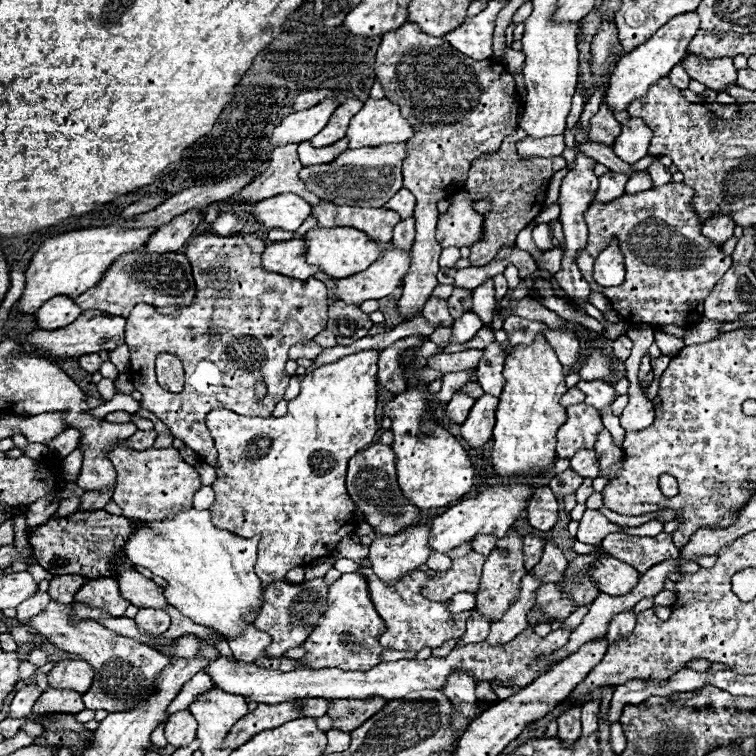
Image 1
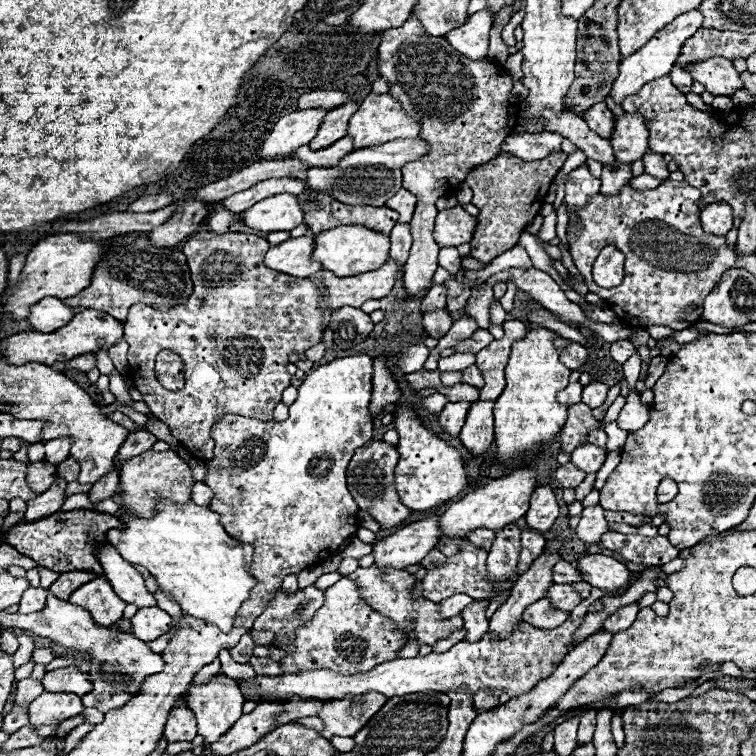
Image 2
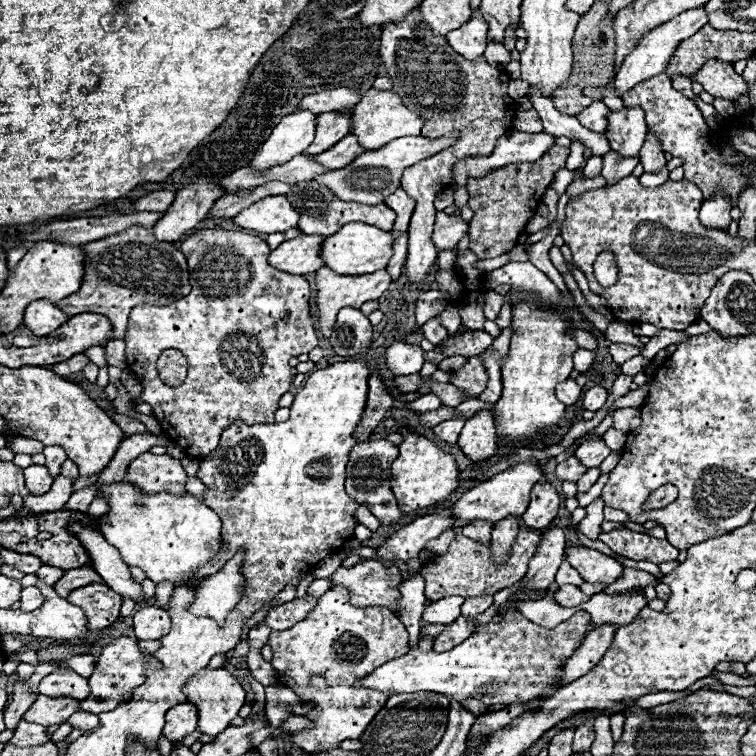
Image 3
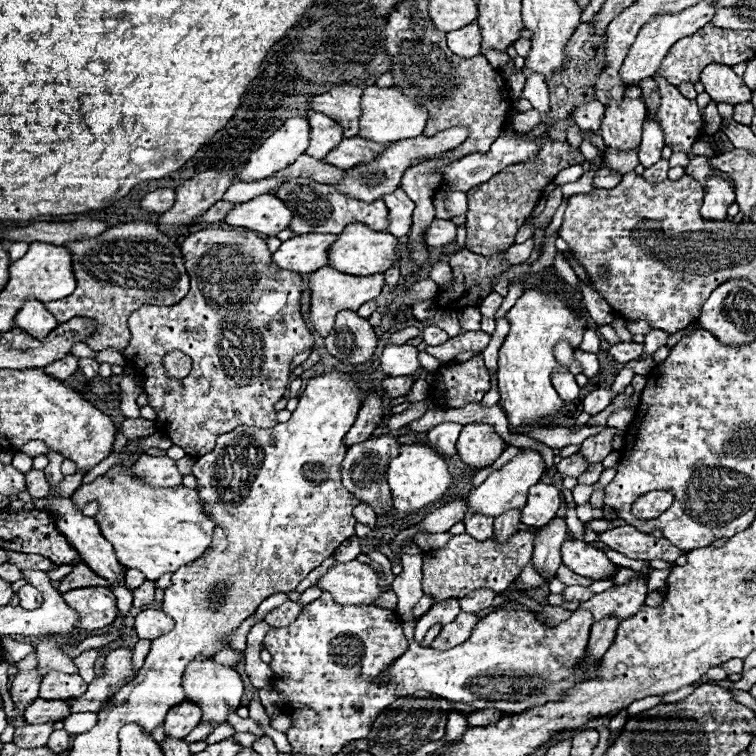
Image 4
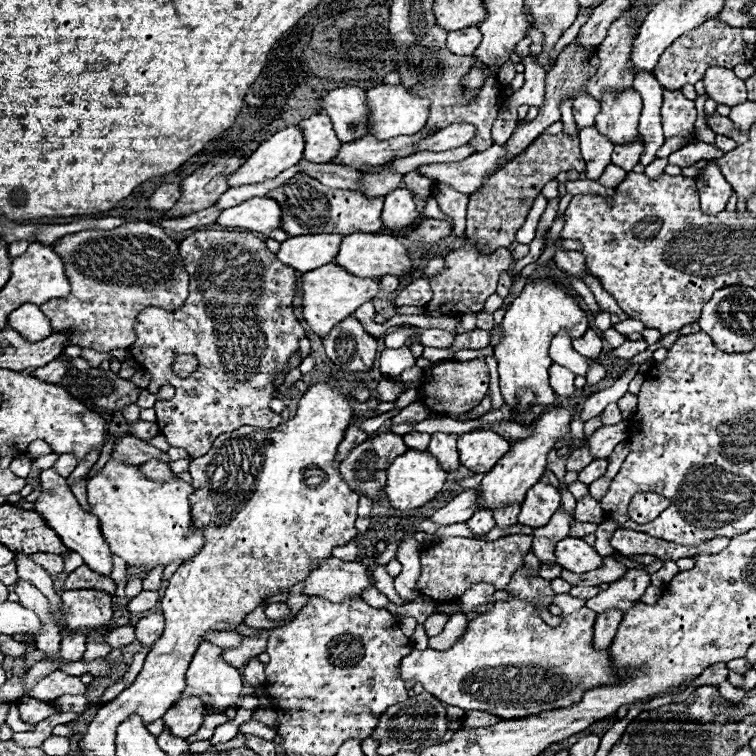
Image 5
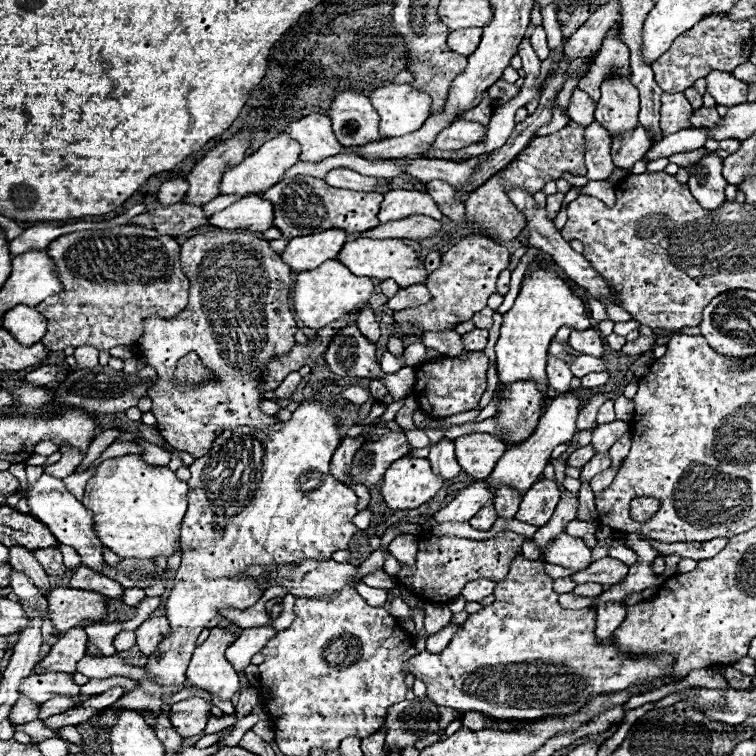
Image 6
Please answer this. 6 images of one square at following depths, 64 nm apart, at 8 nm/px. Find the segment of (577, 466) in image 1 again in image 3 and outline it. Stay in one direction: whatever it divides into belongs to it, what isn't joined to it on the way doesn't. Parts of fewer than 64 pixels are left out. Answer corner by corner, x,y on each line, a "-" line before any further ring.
586,440
574,452
574,456
586,468
598,468
608,454
610,454
610,448
604,444
604,440

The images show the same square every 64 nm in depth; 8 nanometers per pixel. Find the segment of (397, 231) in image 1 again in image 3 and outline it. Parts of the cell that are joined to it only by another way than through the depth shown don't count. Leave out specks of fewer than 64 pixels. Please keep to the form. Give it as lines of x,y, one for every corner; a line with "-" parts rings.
392,232
394,244
392,244
392,258
388,262
388,272
392,274
392,280
396,280
402,272
402,266
408,256
408,234
406,232

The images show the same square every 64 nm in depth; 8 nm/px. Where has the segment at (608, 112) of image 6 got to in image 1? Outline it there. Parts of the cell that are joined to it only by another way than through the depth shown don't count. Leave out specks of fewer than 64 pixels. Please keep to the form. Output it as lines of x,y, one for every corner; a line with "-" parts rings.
628,120
622,124
622,134
614,142
614,152
628,164
636,164
648,154
652,130
642,120

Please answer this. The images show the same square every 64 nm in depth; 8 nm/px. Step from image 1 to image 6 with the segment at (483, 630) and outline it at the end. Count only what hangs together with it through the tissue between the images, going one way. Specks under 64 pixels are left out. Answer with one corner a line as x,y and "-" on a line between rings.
474,580
472,584
466,584
462,596
466,598
466,602
480,602
484,600
486,596
490,596
494,592
494,582
492,580

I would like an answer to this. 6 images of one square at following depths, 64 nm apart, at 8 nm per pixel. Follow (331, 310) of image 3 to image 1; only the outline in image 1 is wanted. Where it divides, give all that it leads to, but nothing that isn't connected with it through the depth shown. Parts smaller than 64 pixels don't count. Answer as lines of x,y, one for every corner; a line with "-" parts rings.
388,244
384,254
370,268
354,276
340,278
336,282
334,298
360,306
364,300
380,300
390,296
408,274
410,260
410,250
398,250
394,244

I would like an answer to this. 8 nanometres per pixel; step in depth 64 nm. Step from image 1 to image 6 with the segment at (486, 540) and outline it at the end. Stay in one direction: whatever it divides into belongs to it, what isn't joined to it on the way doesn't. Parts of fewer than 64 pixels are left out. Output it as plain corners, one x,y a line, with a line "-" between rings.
488,504
488,506
484,506
476,516
472,516
470,526
472,526
472,528
476,528
476,530
480,530
480,532
484,532
484,530
490,530
490,528
494,526
496,518
498,518
498,516
496,516
494,506
492,506
492,504

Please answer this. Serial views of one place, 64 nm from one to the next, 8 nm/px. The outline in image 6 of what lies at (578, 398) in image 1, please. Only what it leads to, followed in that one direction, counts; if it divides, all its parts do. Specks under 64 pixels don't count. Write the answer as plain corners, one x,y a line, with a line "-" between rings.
548,356
546,374
548,374
548,382
550,382
550,386
552,386
558,394
566,394
566,392
570,392
570,380
574,378
574,374
570,372
568,364
564,364
562,360
556,360
556,358

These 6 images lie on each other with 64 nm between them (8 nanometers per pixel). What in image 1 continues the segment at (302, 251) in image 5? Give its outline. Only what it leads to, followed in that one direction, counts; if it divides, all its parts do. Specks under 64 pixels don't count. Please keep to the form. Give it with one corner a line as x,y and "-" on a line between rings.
296,238
284,242
268,242
262,254
262,268
282,276
306,280
314,276
320,268
306,262
304,248
306,248
304,240
296,240

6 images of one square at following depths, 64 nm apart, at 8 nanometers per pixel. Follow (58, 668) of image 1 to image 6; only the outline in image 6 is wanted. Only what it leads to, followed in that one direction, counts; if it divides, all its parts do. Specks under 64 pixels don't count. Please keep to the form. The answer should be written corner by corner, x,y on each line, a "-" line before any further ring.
48,672
42,676
28,676
22,682
20,692
36,704
44,704
54,696
76,696
80,692
80,686
74,682
72,674

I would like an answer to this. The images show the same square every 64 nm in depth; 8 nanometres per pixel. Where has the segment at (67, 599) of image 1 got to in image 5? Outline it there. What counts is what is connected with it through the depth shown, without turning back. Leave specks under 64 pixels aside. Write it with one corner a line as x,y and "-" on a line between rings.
80,566
76,568
64,582
64,588
72,588
72,590
78,590
78,588
86,588
86,590
104,590
108,594
114,594
116,590
116,584
110,576
100,576
96,572
92,572
88,566

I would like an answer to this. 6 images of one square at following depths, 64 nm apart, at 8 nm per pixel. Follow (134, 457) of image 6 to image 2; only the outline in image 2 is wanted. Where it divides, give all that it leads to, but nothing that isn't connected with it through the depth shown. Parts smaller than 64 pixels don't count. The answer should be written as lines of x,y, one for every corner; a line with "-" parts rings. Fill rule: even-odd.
74,494
74,496
68,496
60,508
60,512
70,512
70,510
80,510
80,508
90,508
90,498
88,494
-
162,500
154,518
136,518
126,512
120,512
118,518
124,522
124,530
110,530
108,540
124,560
148,568
158,586
172,596
184,614
212,622
222,632
234,628
238,608
256,586
256,578
250,574
254,552
250,544
230,538
220,526
218,514
194,502
180,506

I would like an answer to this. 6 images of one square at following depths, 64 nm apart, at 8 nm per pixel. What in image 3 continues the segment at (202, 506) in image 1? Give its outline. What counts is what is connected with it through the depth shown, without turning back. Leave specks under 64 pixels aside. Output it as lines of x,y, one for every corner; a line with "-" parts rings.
188,478
186,490
188,490
192,496
196,496
198,500
204,500
204,498
206,498
206,488
204,488
204,484
202,484
198,478

